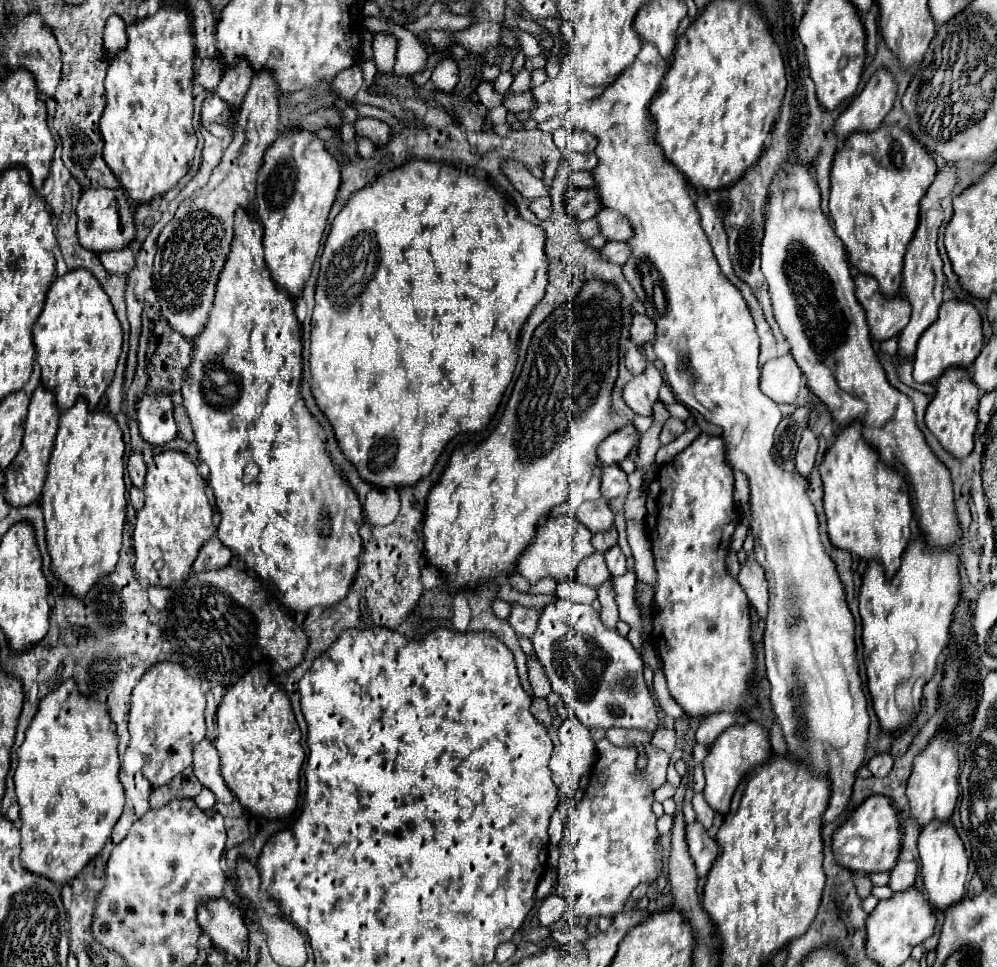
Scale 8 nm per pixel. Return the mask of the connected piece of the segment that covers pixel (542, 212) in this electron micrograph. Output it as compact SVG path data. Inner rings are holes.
M548 198L530 200L530 208L532 208L532 212L534 212L540 220L552 218L552 206L550 206L550 200L548 200Z

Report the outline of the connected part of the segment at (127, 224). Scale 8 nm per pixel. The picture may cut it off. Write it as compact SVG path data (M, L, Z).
M108 188L84 190L80 196L76 214L78 214L78 240L84 248L88 248L96 254L128 248L136 236L134 204L128 200L128 196L122 188L118 188L118 190L108 190Z

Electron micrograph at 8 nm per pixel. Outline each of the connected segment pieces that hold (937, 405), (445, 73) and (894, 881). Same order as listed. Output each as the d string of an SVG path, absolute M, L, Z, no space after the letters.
M952 368L938 378L936 396L926 408L924 422L928 430L938 438L938 442L956 458L968 456L974 448L974 432L978 426L978 404L980 404L980 390L972 382L966 370Z
M442 60L432 72L432 86L440 92L454 92L460 80L460 70L454 60Z
M898 862L890 872L888 886L892 888L892 892L902 892L914 884L916 872L918 872L916 862Z

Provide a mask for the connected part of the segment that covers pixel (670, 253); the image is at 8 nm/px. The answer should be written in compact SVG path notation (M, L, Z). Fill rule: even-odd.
M644 44L628 70L624 70L610 86L606 86L598 98L586 100L578 106L572 128L586 130L600 140L596 146L596 156L600 162L594 170L598 194L606 208L624 214L634 228L634 238L628 242L632 248L632 258L624 266L624 276L644 304L646 314L656 324L654 352L658 360L664 362L672 392L688 408L700 412L708 422L722 428L726 462L734 472L742 472L748 480L754 558L764 568L770 588L764 648L766 678L772 686L772 710L782 726L790 756L828 772L828 778L832 780L832 796L828 810L824 812L824 822L834 822L846 810L852 796L852 784L860 766L864 764L870 724L856 662L854 618L846 606L844 586L838 578L836 564L826 554L826 548L820 540L820 524L814 506L806 496L806 484L800 482L794 474L784 472L772 458L774 430L782 420L782 414L778 406L760 392L758 386L758 334L750 310L736 286L732 286L720 272L708 238L700 226L700 216L690 198L684 176L672 162L668 162L668 158L664 158L664 152L656 144L656 126L650 116L650 102L660 86L662 76L664 58L660 58L652 44ZM638 264L642 268L656 268L658 276L638 274Z

